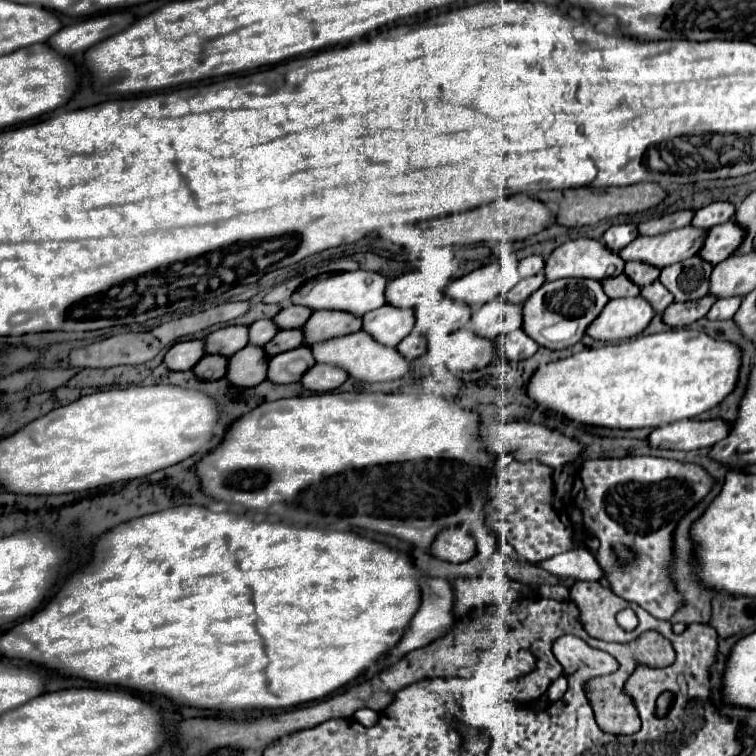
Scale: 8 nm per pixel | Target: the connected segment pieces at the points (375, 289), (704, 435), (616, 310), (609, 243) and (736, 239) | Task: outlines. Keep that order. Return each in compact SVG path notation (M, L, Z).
M358 269L358 271L334 273L334 275L328 275L328 277L322 277L322 279L314 279L314 281L308 281L306 285L302 285L292 295L292 303L312 307L314 311L338 309L338 311L348 311L348 313L354 313L354 315L364 315L364 313L384 305L384 287L386 285L388 285L388 279L384 275L380 275L380 273L374 273L374 271Z
M684 419L672 425L654 429L648 441L652 447L660 447L660 449L692 451L692 449L716 445L720 439L728 435L730 429L732 429L732 423L724 419L706 419L706 421Z
M644 297L610 299L602 315L590 325L588 335L598 341L620 341L640 335L656 317L654 307Z
M622 223L622 225L612 225L604 233L604 243L612 251L624 249L628 243L632 243L638 237L638 229L634 223Z
M732 221L720 223L708 231L706 243L700 249L700 257L710 261L712 265L718 265L730 255L734 255L740 249L742 241L744 241L744 227Z

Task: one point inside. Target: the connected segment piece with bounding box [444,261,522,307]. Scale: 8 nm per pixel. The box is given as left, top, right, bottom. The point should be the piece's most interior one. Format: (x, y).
(495, 280)

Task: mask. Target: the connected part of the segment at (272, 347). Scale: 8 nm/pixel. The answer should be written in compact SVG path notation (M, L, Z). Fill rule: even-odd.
M282 329L274 339L272 343L266 343L264 345L264 351L266 355L274 357L278 353L284 353L284 351L290 351L290 349L296 349L304 345L304 331L302 329Z

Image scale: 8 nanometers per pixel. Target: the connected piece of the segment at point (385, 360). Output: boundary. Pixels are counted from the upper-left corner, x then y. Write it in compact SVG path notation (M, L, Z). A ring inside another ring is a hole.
M366 331L342 335L340 339L326 339L326 343L316 343L316 345L312 345L312 353L318 363L334 363L334 365L346 369L348 375L352 375L360 381L368 381L368 383L400 379L410 369L410 361L404 359L404 355L400 355L396 351L396 347L386 347L386 345L378 343Z

